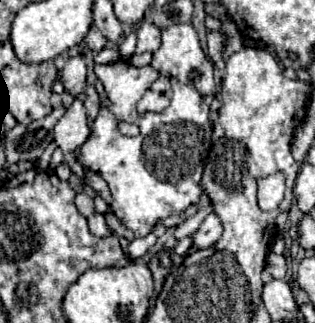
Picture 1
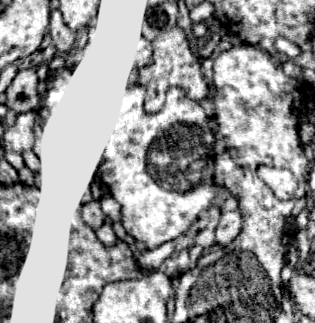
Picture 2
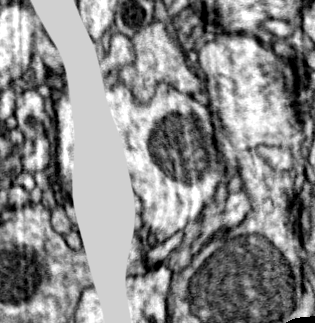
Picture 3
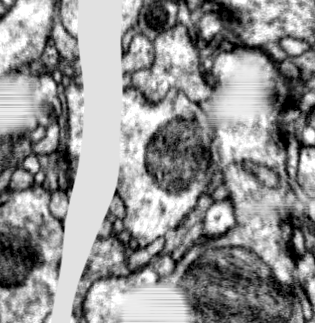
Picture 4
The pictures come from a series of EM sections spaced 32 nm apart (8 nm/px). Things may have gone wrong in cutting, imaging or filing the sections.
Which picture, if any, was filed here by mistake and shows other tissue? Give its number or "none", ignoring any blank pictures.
none

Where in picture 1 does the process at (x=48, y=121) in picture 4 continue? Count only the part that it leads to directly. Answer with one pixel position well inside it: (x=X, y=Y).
(x=75, y=74)

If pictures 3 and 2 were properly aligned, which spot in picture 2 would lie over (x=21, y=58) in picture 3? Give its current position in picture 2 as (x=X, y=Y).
(x=35, y=38)

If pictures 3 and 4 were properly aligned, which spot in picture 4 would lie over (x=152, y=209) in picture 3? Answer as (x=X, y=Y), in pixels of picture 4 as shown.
(x=134, y=215)

